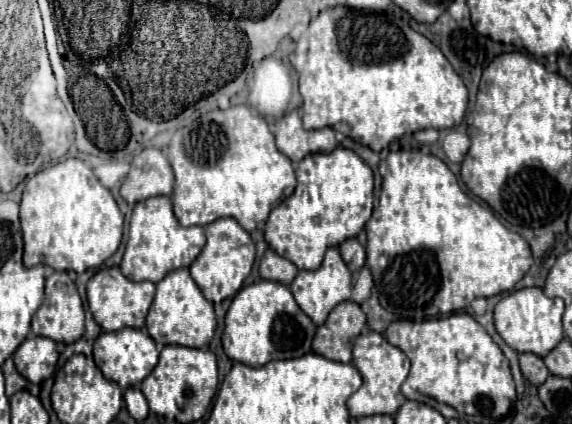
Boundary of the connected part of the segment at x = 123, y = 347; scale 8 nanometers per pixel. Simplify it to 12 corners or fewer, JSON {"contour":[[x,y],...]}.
{"contour":[[134,327],[100,333],[94,361],[122,389],[156,367],[158,347]]}

